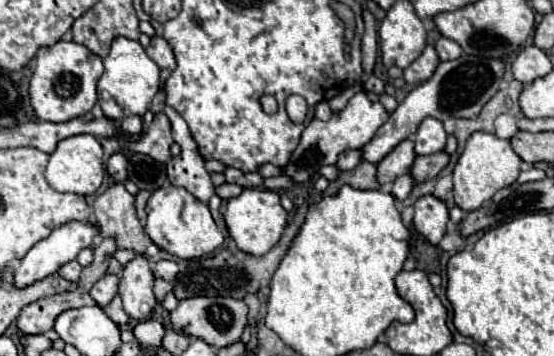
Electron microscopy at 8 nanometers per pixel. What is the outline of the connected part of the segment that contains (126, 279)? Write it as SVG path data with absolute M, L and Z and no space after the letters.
M136 256L122 272L120 278L120 298L124 302L124 310L132 320L146 320L150 318L152 310L156 308L156 298L152 292L154 276L148 266L148 260Z

